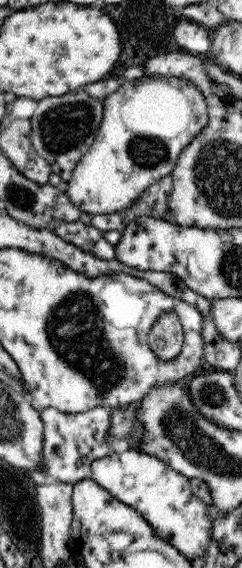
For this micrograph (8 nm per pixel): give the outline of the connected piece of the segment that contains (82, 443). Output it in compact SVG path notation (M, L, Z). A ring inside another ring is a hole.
M51 406L42 408L40 417L43 422L42 434L42 465L36 470L30 470L30 478L36 485L58 481L69 487L84 479L90 479L90 466L93 461L109 456L114 450L106 445L108 432L108 416L110 409L96 407L78 414L65 413Z

